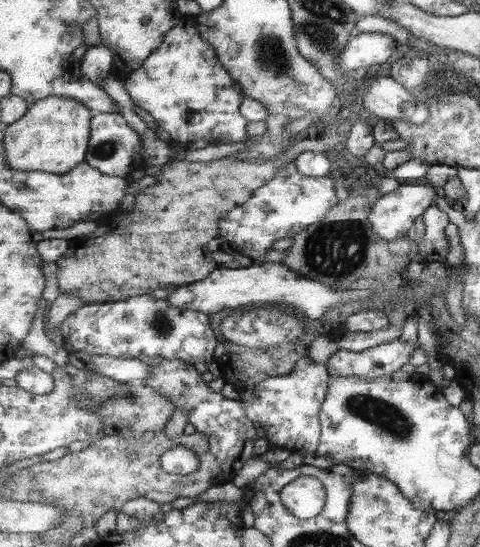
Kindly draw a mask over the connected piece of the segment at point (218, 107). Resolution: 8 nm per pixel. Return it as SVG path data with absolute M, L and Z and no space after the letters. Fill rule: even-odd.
M182 21L168 31L160 48L146 59L140 69L132 72L125 86L132 96L133 103L152 115L156 123L170 135L172 144L178 148L204 149L208 145L238 143L249 136L247 130L249 121L241 113L246 98L242 86L220 63L218 52L210 42L204 40L199 27L189 22Z

